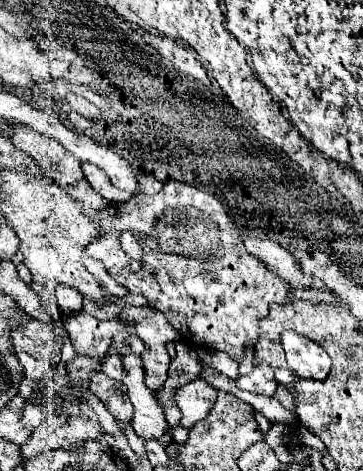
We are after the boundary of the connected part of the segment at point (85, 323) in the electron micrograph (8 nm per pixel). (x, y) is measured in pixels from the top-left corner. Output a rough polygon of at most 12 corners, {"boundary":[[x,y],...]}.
{"boundary":[[60,313],[78,353],[102,357],[120,321]]}

